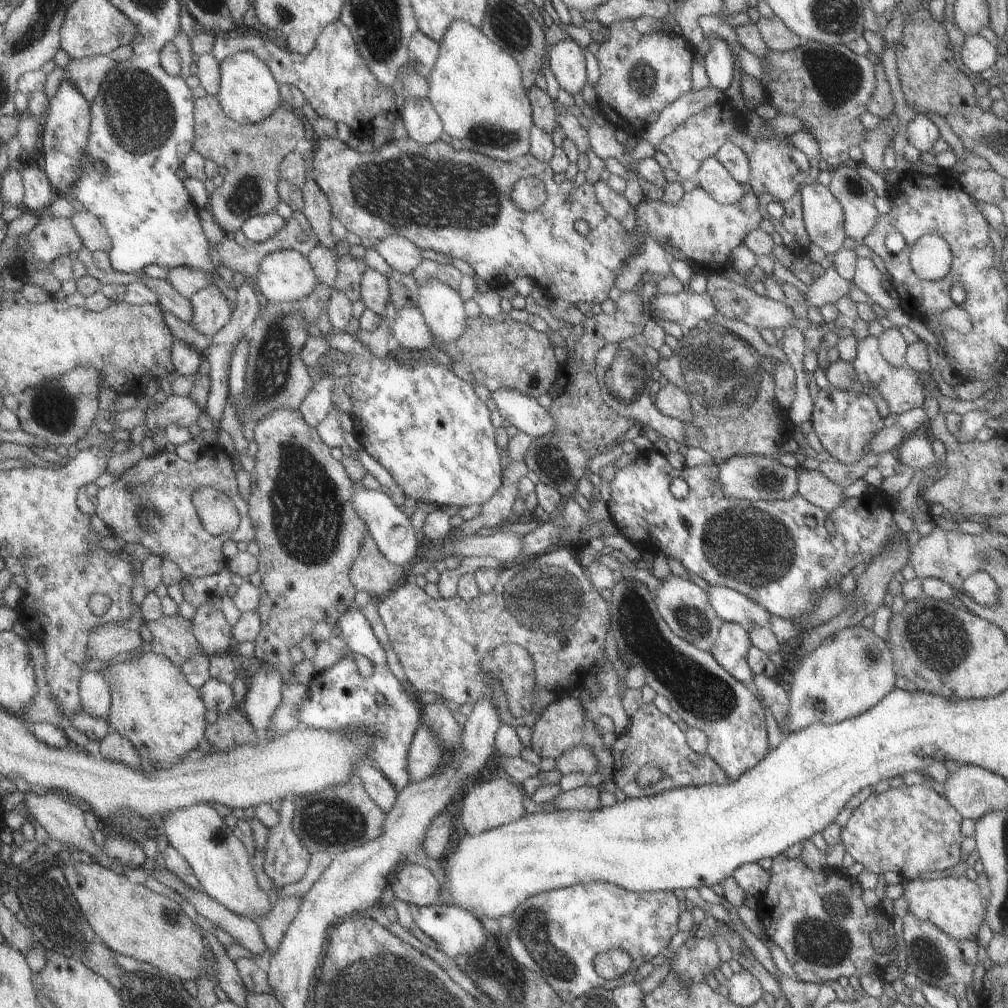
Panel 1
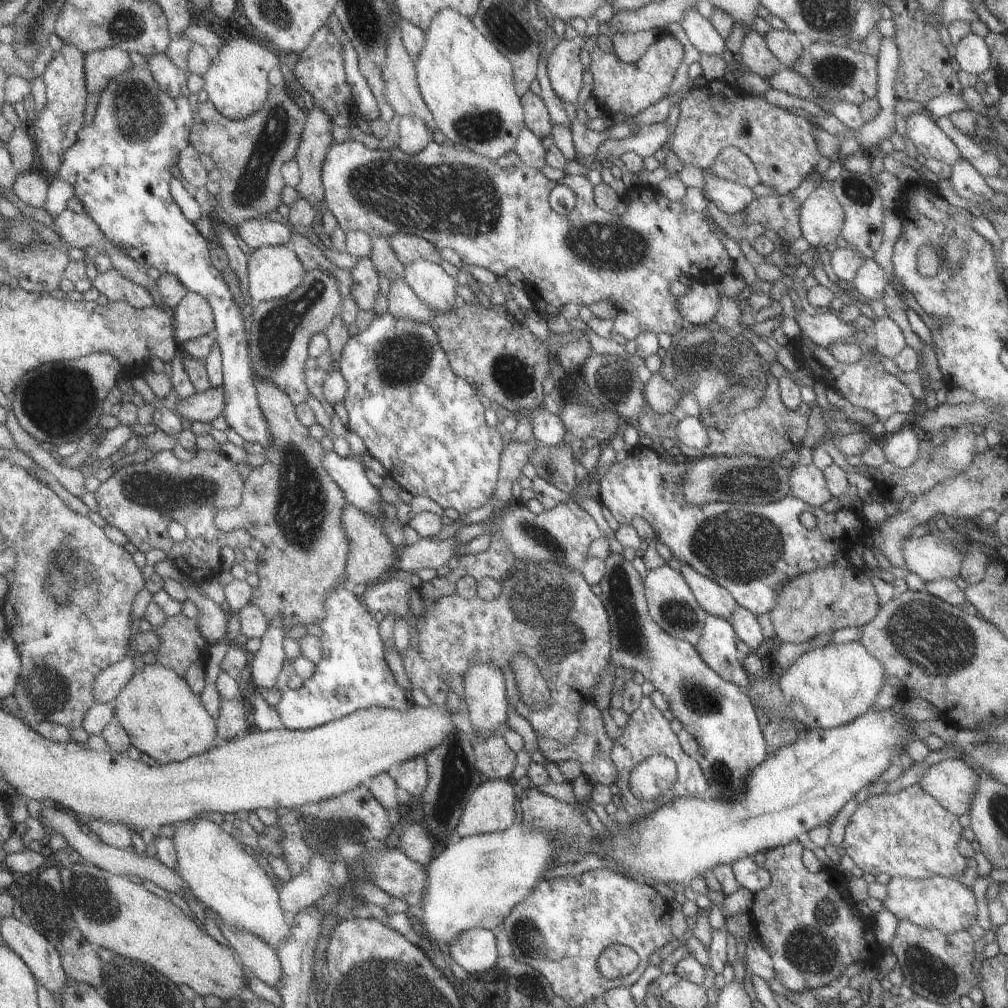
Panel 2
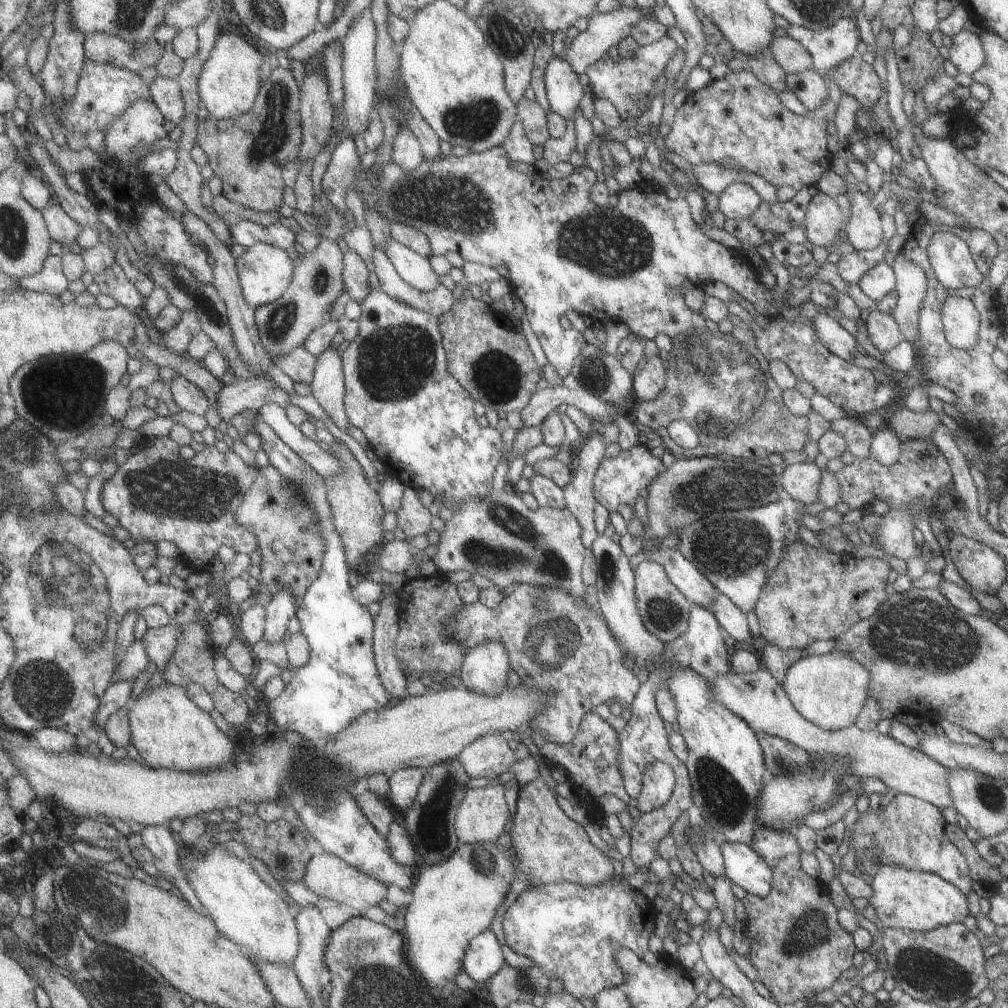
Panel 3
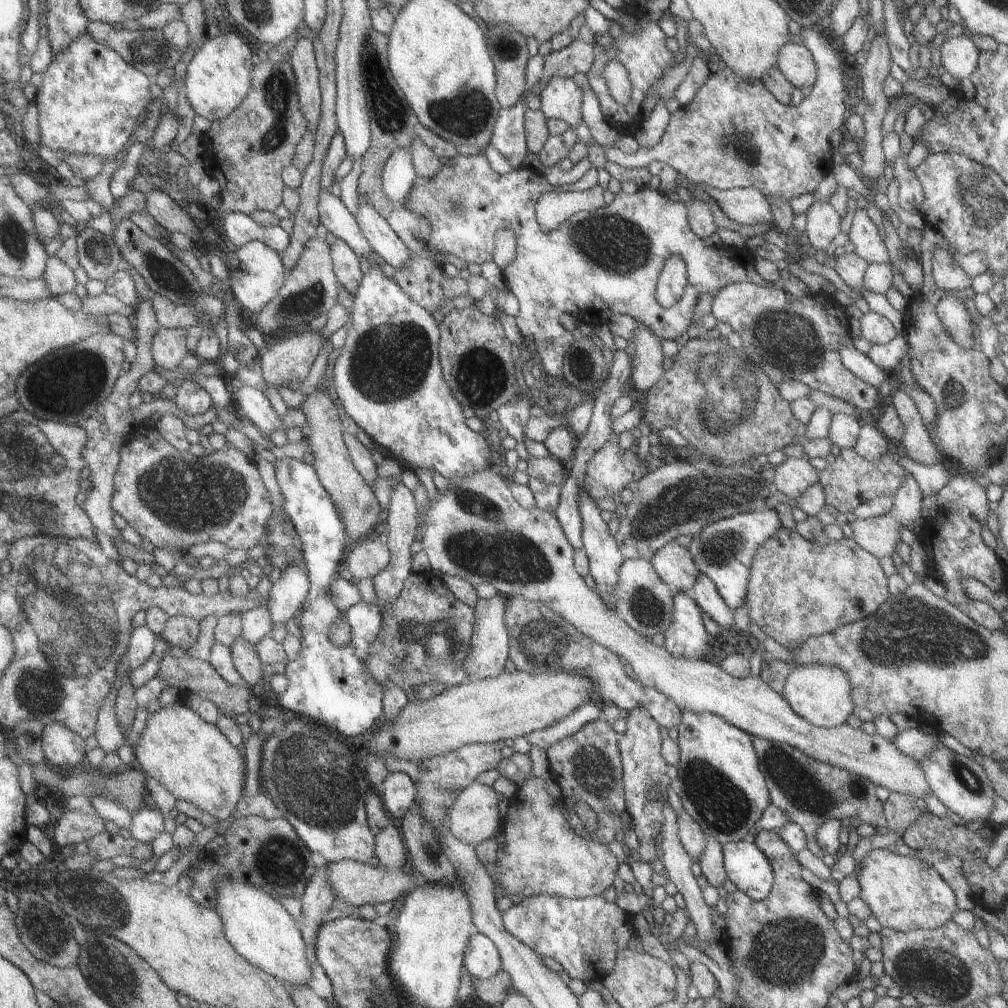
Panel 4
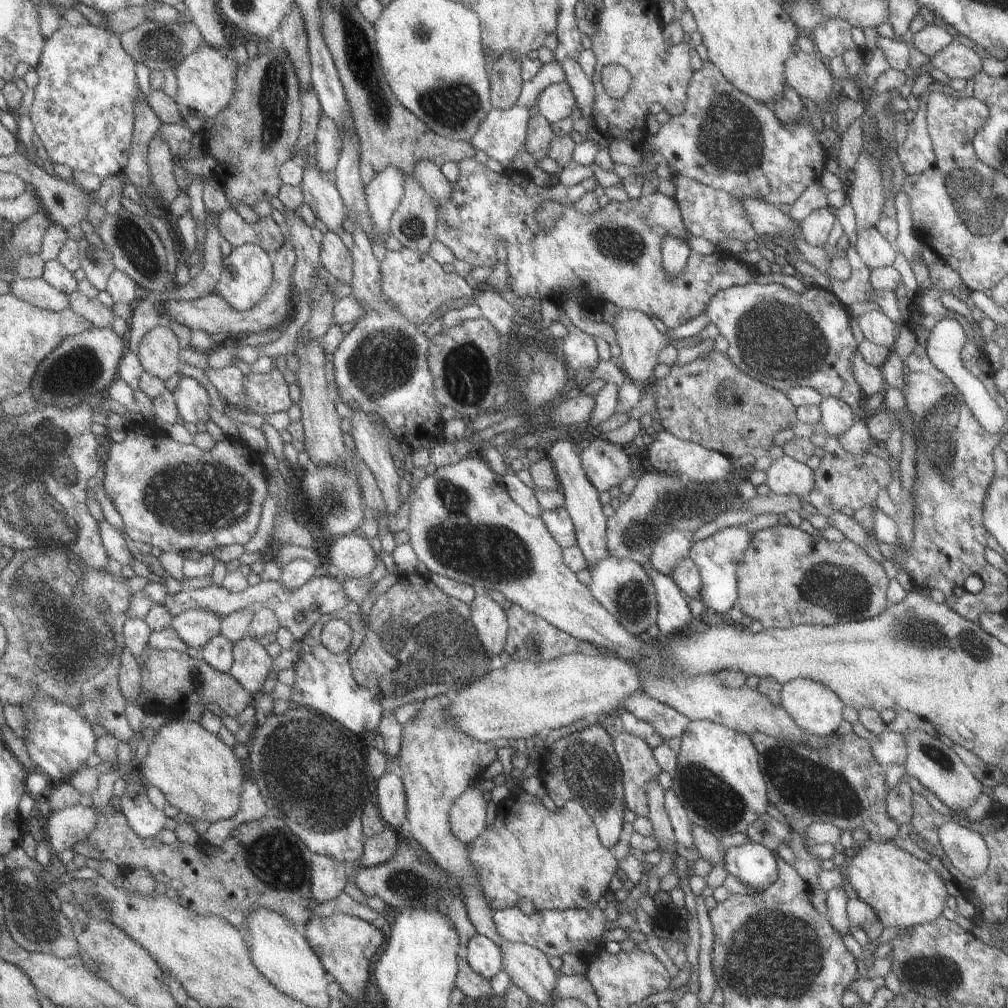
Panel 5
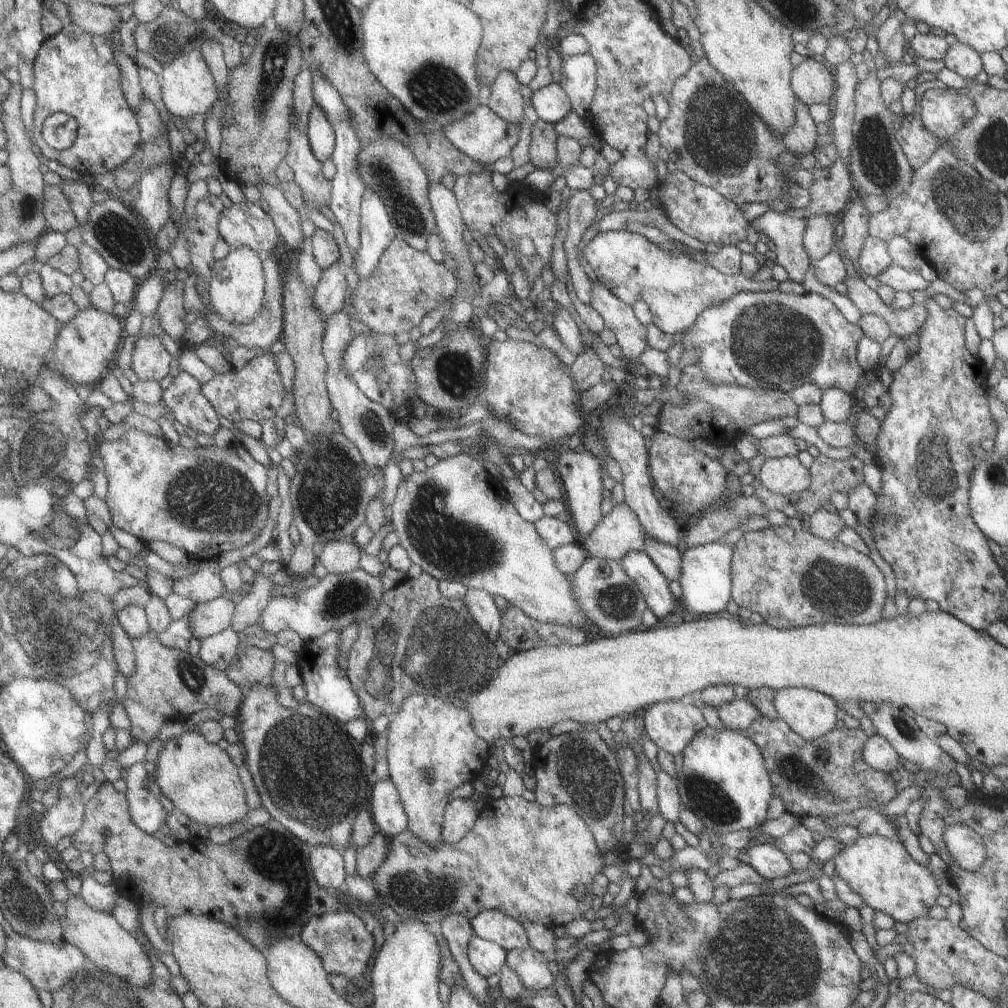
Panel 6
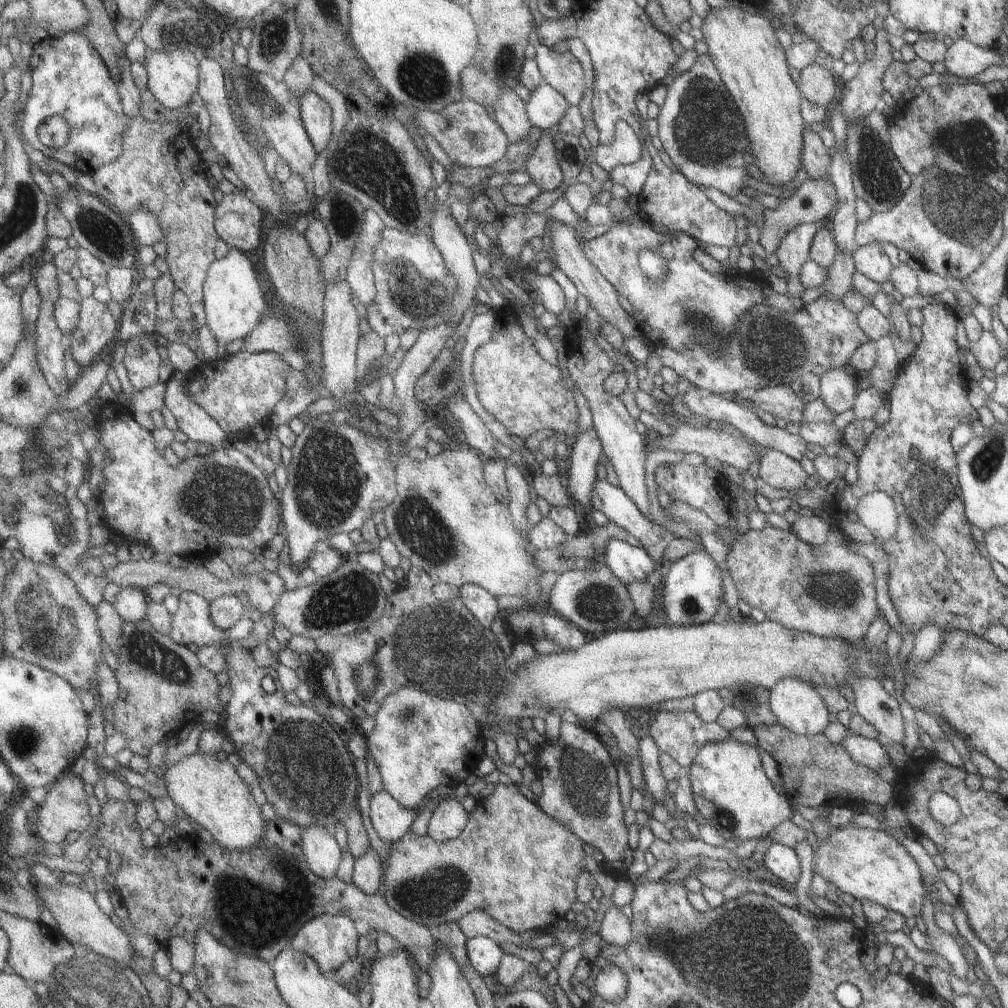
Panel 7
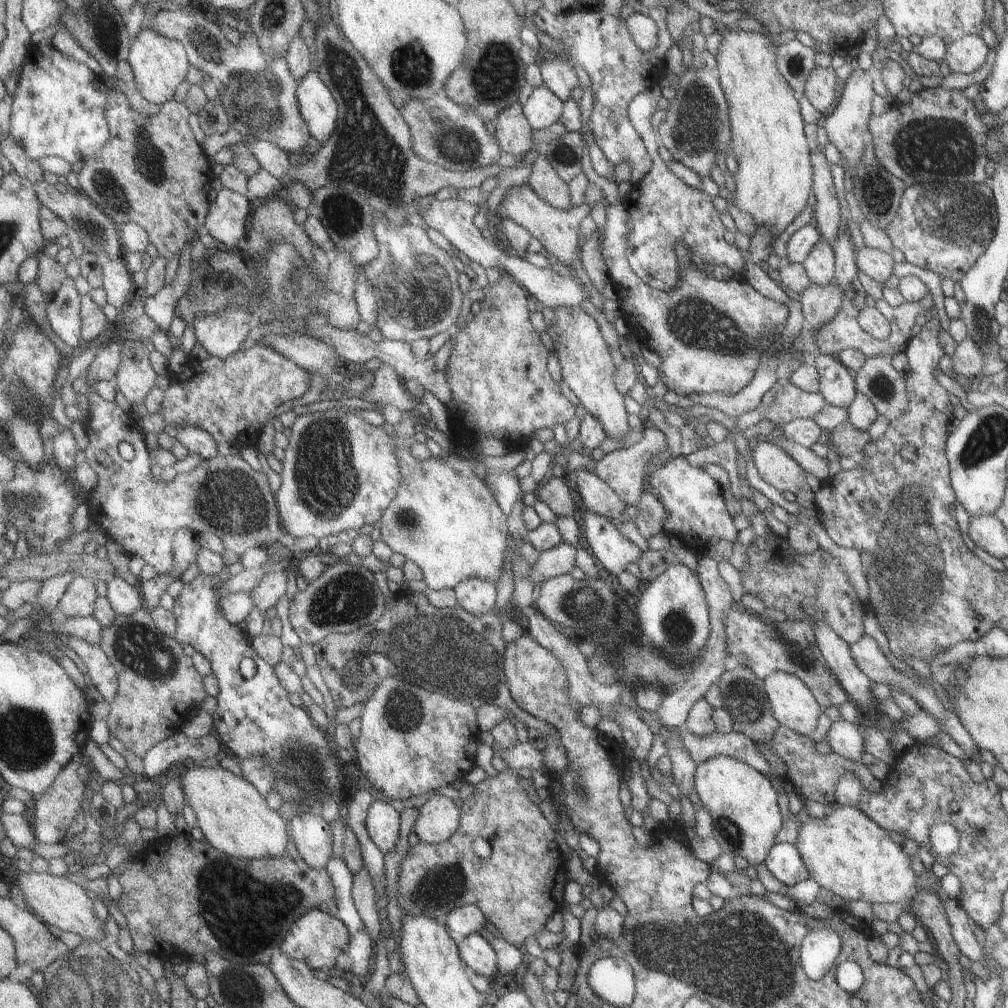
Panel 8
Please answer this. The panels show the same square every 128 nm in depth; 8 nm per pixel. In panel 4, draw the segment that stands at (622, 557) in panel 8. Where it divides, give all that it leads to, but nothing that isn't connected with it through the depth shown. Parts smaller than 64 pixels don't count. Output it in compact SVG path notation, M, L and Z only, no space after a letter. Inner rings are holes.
M673 590L671 598L671 622L663 630L663 648L671 656L700 660L711 654L716 643L708 635L701 622L701 610L695 606L686 592Z

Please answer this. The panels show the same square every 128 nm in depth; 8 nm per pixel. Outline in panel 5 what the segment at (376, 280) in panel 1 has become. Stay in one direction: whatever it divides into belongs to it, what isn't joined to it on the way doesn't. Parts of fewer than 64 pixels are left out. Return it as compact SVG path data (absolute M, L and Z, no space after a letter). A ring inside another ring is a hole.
M328 230L321 243L321 264L330 273L331 279L340 283L353 283L353 256L345 242Z

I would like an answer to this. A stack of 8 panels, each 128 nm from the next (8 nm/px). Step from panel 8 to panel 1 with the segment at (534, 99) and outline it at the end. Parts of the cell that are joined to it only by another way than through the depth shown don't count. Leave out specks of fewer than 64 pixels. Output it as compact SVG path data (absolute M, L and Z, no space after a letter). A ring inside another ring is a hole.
M566 37L552 44L550 49L547 60L559 88L574 95L586 81L582 48Z

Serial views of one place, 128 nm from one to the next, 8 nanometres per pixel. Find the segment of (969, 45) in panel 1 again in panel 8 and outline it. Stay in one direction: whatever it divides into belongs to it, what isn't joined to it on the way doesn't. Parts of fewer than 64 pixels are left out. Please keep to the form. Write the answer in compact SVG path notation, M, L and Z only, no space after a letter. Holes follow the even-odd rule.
M967 34L947 41L943 60L951 73L969 75L984 64L987 52L989 50L979 35Z

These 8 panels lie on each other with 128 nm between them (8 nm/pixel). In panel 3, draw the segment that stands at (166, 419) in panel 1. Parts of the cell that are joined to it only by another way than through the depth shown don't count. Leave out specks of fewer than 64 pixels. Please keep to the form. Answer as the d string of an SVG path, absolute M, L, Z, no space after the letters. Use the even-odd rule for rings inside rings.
M268 376L237 378L232 384L223 385L219 392L217 416L230 423L235 414L249 409L258 411L269 401L286 407L289 404L289 396Z

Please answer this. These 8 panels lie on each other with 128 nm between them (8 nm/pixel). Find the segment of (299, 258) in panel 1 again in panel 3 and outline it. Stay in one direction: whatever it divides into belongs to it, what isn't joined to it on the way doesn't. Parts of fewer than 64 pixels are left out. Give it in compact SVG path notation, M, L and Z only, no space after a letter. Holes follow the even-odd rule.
M257 242L237 258L237 272L245 300L256 309L265 307L283 296L293 282L297 260L290 251L263 242Z

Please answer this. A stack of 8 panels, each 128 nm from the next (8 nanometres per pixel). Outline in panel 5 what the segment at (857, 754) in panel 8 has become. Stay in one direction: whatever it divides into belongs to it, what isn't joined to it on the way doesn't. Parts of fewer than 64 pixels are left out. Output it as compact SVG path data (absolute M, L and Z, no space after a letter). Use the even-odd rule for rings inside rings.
M884 732L868 742L869 754L884 769L905 761L905 742L899 732Z

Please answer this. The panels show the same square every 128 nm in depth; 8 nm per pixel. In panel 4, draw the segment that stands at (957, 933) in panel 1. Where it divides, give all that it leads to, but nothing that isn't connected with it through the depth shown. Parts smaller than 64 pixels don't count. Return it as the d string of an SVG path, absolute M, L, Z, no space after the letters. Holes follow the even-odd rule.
M887 848L867 853L859 861L854 877L859 884L859 898L867 904L881 928L893 931L933 929L950 921L951 914L958 910L947 882L925 862L895 854Z

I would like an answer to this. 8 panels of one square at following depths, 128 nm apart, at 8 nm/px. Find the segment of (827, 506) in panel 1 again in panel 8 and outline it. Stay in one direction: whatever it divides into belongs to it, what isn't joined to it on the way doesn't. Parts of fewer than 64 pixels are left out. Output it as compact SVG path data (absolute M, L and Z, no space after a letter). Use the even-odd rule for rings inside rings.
M761 438L750 452L753 466L761 480L779 493L806 490L805 472L779 446Z

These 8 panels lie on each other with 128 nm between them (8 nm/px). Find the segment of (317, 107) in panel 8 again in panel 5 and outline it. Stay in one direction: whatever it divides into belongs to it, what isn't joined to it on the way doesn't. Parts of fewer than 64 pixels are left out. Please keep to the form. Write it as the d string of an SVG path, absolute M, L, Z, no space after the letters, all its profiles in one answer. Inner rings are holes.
M322 115L314 143L317 144L316 156L319 170L325 173L335 171L335 166L339 163L344 150L344 139L338 124Z

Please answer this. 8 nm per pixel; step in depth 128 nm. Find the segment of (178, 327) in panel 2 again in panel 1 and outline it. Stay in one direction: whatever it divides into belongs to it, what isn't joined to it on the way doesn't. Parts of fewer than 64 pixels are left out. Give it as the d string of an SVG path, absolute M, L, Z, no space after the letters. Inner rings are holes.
M209 285L196 292L192 298L194 315L191 324L208 337L230 324L234 304L217 285Z

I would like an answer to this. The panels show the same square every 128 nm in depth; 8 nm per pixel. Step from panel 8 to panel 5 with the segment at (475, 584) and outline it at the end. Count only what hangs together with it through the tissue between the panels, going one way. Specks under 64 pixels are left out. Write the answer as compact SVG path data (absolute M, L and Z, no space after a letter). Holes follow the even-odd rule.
M478 591L471 600L471 615L473 624L487 654L497 664L497 656L503 649L507 633L504 611L489 596Z

